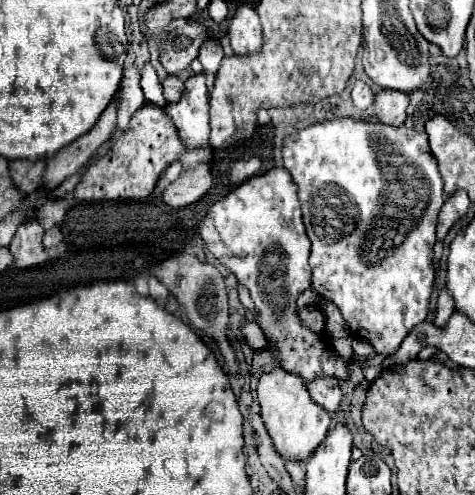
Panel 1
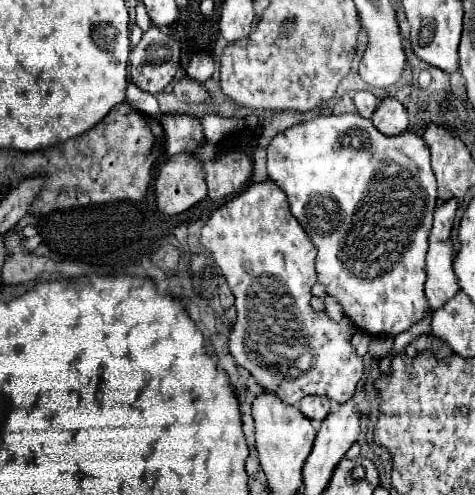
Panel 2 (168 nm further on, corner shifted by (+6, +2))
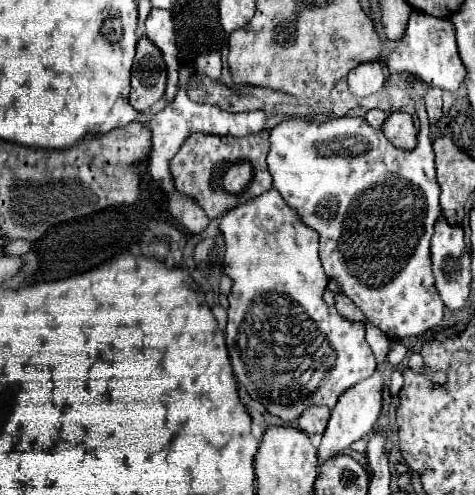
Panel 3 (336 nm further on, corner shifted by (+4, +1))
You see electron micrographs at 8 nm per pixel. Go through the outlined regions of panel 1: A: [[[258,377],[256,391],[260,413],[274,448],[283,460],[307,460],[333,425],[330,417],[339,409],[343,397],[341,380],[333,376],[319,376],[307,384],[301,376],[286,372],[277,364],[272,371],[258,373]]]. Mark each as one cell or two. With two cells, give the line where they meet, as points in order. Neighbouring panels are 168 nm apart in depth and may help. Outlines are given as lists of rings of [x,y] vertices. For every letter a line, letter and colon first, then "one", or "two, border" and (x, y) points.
A: two, border (307, 384), (307, 390), (313, 400), (332, 413)

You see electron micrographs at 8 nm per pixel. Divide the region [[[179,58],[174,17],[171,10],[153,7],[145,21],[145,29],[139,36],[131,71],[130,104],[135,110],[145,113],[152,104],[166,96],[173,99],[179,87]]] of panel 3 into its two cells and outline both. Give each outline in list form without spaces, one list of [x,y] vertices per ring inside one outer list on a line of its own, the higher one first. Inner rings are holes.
[[[153,7],[145,21],[145,36],[162,52],[168,71],[165,96],[173,99],[179,87],[179,58],[175,34],[174,17],[171,10]]]
[[[144,33],[137,42],[131,71],[130,104],[145,113],[165,96],[168,71],[162,52]]]

